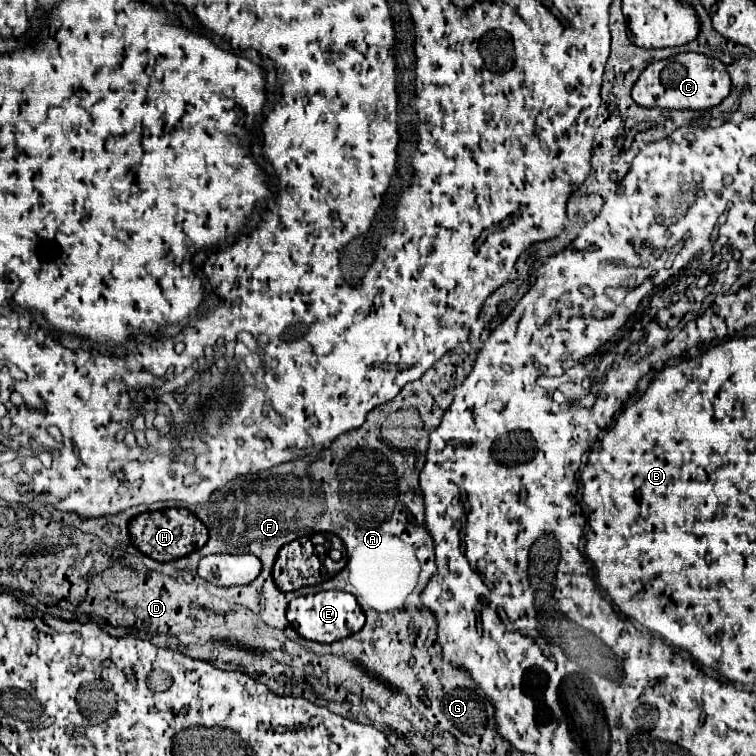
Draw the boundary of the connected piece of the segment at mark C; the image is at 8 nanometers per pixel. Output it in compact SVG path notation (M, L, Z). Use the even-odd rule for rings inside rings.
M677 54L649 64L633 86L633 100L643 108L663 110L707 110L717 106L731 90L725 64L705 54Z

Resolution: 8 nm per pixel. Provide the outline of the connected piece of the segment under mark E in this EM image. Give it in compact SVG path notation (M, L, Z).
M329 590L329 592L319 592L315 596L305 596L305 598L301 596L291 600L287 608L287 620L307 640L337 642L345 636L359 632L365 624L365 614L351 594L341 590Z

